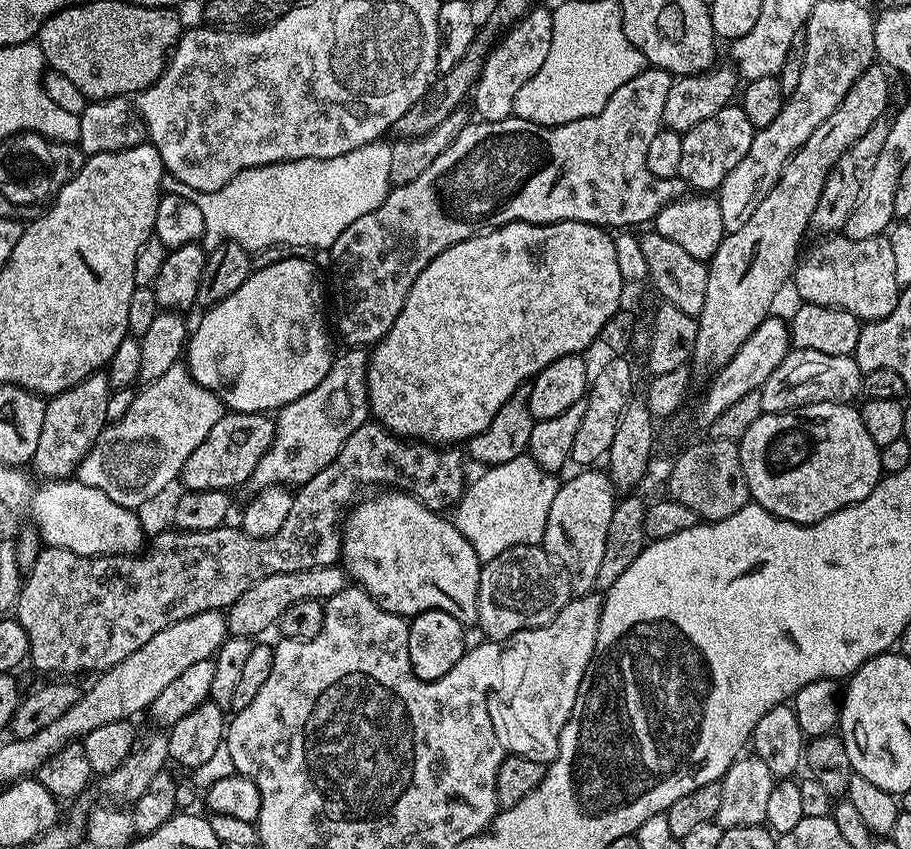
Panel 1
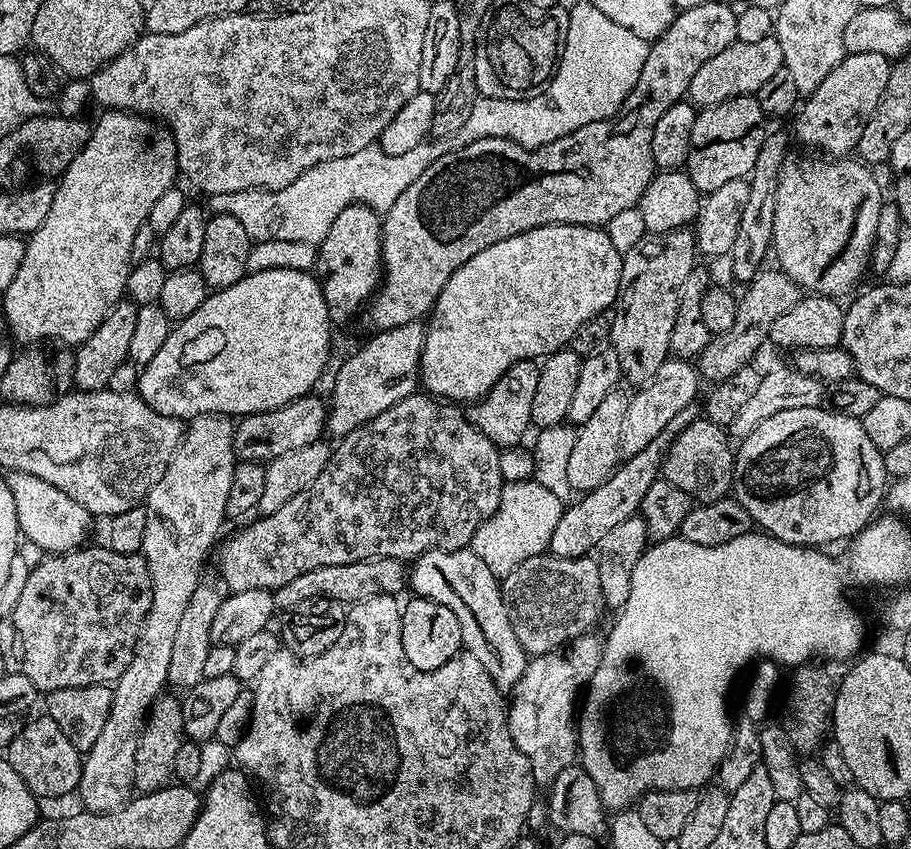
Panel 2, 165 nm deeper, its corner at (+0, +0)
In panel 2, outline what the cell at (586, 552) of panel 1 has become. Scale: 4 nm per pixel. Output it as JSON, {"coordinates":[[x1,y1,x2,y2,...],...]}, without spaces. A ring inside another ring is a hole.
{"coordinates":[[669,358,648,384,633,391,626,406,626,419,622,422,621,457,627,458,638,454,638,450,646,450,646,446,666,430,674,414,693,405,692,399,699,394,700,384,702,377,693,361]]}

